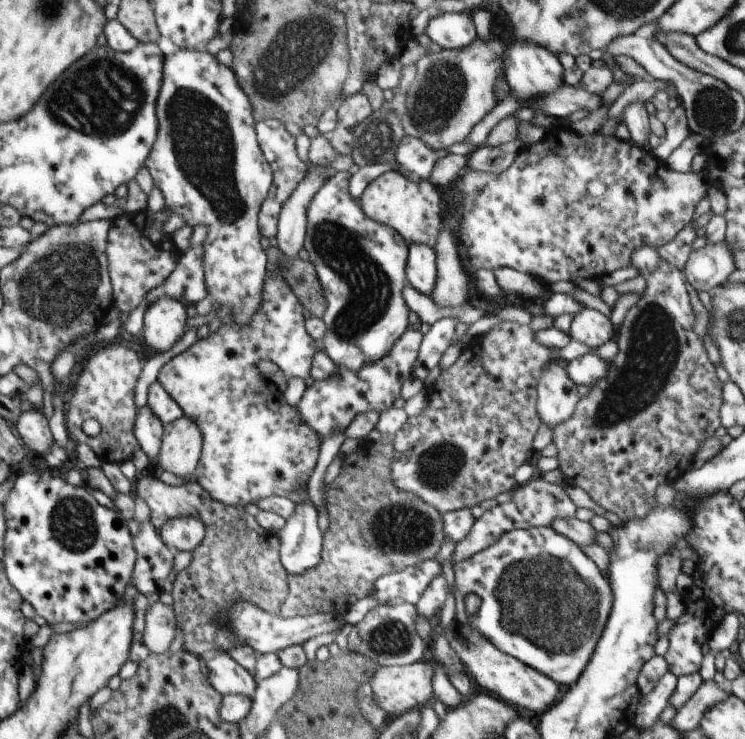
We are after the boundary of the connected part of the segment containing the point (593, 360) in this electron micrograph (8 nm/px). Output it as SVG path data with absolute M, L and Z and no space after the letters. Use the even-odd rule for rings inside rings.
M590 352L580 356L580 358L568 361L566 372L574 384L578 384L578 386L584 384L584 386L591 387L600 378L606 378L608 366L610 366L610 362L605 362L596 352Z

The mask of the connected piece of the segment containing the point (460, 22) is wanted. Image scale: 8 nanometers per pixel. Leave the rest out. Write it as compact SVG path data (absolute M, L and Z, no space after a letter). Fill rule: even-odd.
M465 12L436 13L425 34L442 49L462 49L473 44L477 36L473 18Z

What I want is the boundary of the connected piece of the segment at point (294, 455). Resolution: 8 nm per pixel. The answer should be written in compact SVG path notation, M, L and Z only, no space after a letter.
M269 269L264 280L260 308L246 326L233 321L221 325L207 338L198 338L188 350L171 358L159 371L157 381L184 411L183 416L194 420L202 433L202 454L194 472L194 480L228 506L245 508L248 504L257 505L264 498L286 497L290 492L307 490L319 457L322 437L304 422L296 406L284 402L282 406L278 404L276 410L266 408L272 404L272 400L270 394L262 392L264 388L260 388L261 372L257 366L258 362L274 362L287 379L293 376L305 379L309 376L312 358L319 344L306 330L303 310L304 306L284 278L274 276L274 270Z

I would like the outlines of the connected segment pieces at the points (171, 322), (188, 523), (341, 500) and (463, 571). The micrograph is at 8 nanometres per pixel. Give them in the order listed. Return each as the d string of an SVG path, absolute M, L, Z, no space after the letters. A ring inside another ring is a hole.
M160 298L147 306L144 314L141 342L151 352L164 354L182 334L186 324L186 308L175 298Z
M178 515L158 531L166 546L182 552L192 552L202 544L204 538L203 519L195 516Z
M383 435L383 439L380 442L375 443L374 441L368 442L368 444L373 444L366 448L366 452L357 451L349 456L345 456L343 459L343 467L340 474L332 481L332 485L327 488L327 500L328 500L328 510L329 510L329 527L326 532L323 532L323 543L320 557L320 564L313 568L312 570L306 570L304 574L300 576L290 576L288 575L288 586L289 593L286 602L282 604L281 615L283 617L295 617L295 616L312 616L315 614L328 614L331 613L334 619L340 618L336 614L345 612L345 609L350 607L354 602L369 596L371 594L372 586L375 584L378 578L383 577L387 574L394 574L395 572L402 572L407 566L416 566L418 561L424 562L424 560L432 560L436 557L442 544L444 544L444 520L442 514L430 506L424 500L420 500L416 494L409 492L404 492L400 488L394 486L394 482L391 478L391 464L393 459L393 437L388 435ZM344 484L352 484L352 492L354 496L348 496L348 490L344 490Z
M552 527L512 530L460 565L453 562L453 568L456 583L451 592L455 599L455 620L460 626L472 626L496 648L552 678L556 684L573 685L580 678L610 616L613 592L596 563L570 538ZM470 595L481 598L480 610L474 616L466 610L466 597Z

